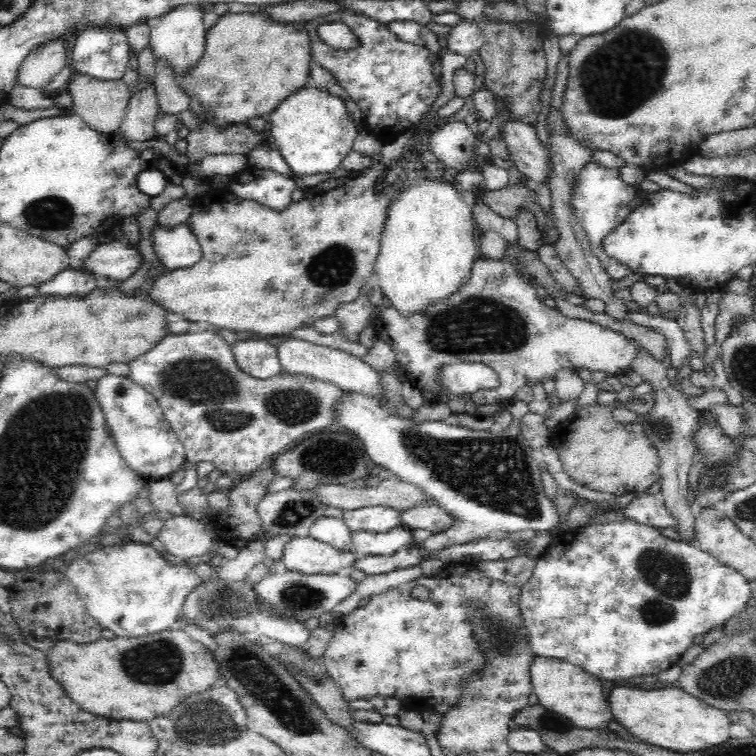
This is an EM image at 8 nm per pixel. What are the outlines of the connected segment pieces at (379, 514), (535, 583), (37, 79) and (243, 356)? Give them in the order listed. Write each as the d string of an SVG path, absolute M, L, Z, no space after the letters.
M368 506L342 512L343 522L350 533L367 531L370 533L389 532L402 525L400 512L384 506Z
M632 520L624 522L606 522L606 524L590 524L578 529L560 533L553 538L552 544L536 560L537 564L533 576L520 587L519 609L524 624L529 628L529 636L536 656L558 658L581 666L587 673L600 680L626 680L633 676L657 675L662 670L676 665L684 651L692 646L698 634L707 636L710 630L726 624L732 616L744 609L746 604L754 601L752 585L734 568L720 563L708 551L698 545L686 541L666 538L660 530L652 526L644 526Z
M48 40L30 50L30 54L20 65L16 79L24 87L42 88L48 80L52 80L52 76L59 73L68 60L63 40Z
M265 340L236 341L231 351L238 368L256 380L268 380L282 372L276 347Z

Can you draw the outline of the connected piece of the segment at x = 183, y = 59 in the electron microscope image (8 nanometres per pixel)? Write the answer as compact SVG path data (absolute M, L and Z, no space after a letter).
M189 2L173 6L170 12L148 20L151 29L149 45L153 55L170 60L176 77L198 63L202 52L204 52L204 38L207 31L203 20L205 9L207 7L200 3Z

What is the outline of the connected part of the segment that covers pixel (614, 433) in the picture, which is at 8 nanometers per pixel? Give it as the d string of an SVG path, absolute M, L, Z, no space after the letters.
M598 403L578 407L575 415L552 430L550 446L558 453L564 472L576 484L614 496L628 492L646 492L660 479L658 449L646 435L641 422L619 423L611 416L612 409L619 405Z

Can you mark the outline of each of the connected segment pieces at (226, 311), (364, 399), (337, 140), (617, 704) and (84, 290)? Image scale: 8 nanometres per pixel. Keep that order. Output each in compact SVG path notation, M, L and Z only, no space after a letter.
M384 161L374 166L368 166L361 171L360 175L348 174L344 177L331 177L313 187L303 189L303 198L298 202L292 202L284 212L280 214L270 214L271 210L264 208L261 204L252 200L237 197L232 192L226 192L224 188L219 188L217 192L208 192L202 198L192 202L192 212L188 223L196 235L201 246L202 256L200 262L195 262L194 266L187 269L174 269L162 274L154 273L148 278L144 292L148 292L148 299L165 310L166 313L177 314L188 322L208 322L213 330L231 330L232 332L256 332L256 334L290 334L292 330L300 326L312 326L316 318L332 314L341 302L352 302L361 295L364 286L373 282L374 262L377 259L380 248L380 237L383 222L386 218L387 204L392 196L396 196L391 188L387 188L383 193L376 194L375 187L380 184L388 185L395 179L396 170L390 163Z
M344 391L333 402L333 422L348 428L363 441L366 454L373 464L388 470L400 480L409 482L428 496L429 502L446 511L452 524L442 533L433 534L417 550L418 557L430 557L452 545L466 544L476 538L505 534L550 533L561 524L561 512L546 496L540 477L538 462L532 456L532 447L522 433L512 426L493 429L492 432L475 432L459 428L448 421L415 422L410 418L396 418L379 405L374 397L357 392Z
M310 83L284 97L269 114L267 133L273 147L292 167L295 176L332 174L352 150L358 128L350 118L344 99Z
M614 688L610 698L612 714L626 726L634 736L648 744L656 744L680 754L706 750L730 740L730 719L724 710L712 708L686 694L685 690L660 688L660 690L640 690L638 688Z
M72 266L38 286L38 294L42 297L84 298L88 297L94 288L97 288L96 278Z

